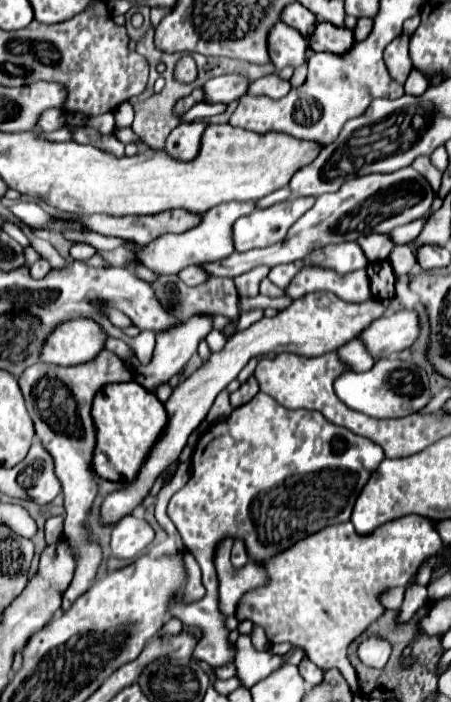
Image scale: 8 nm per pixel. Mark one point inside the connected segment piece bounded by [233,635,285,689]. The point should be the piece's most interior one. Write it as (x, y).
(251, 665)

